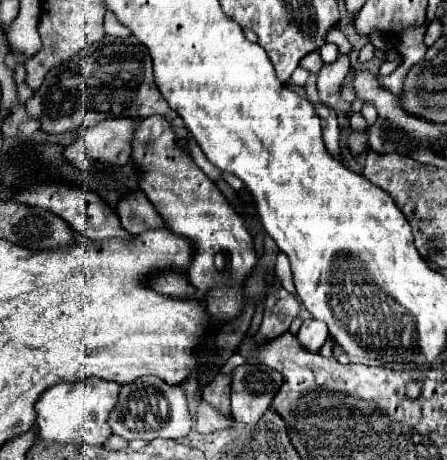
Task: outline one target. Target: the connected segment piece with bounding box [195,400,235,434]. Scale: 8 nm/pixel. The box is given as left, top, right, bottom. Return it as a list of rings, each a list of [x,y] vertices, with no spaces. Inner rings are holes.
[[[201,400],[199,408],[197,408],[197,416],[195,416],[195,430],[197,432],[211,434],[215,430],[223,430],[233,424],[235,424],[235,420],[231,416],[223,416],[213,406],[209,406],[205,400]]]

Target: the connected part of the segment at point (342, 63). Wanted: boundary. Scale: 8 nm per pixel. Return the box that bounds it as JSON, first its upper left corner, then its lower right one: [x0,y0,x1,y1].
[317,54,351,110]

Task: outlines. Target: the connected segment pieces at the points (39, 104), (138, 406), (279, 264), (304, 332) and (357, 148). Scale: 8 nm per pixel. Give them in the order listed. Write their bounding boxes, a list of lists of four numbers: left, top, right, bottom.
[[27,36,177,130],[109,376,193,440],[275,252,295,294],[297,318,329,352],[349,130,367,156]]

